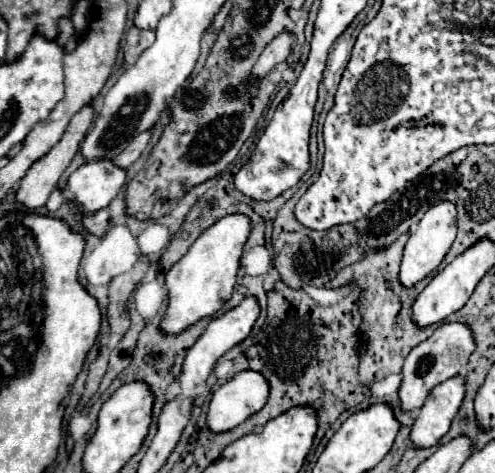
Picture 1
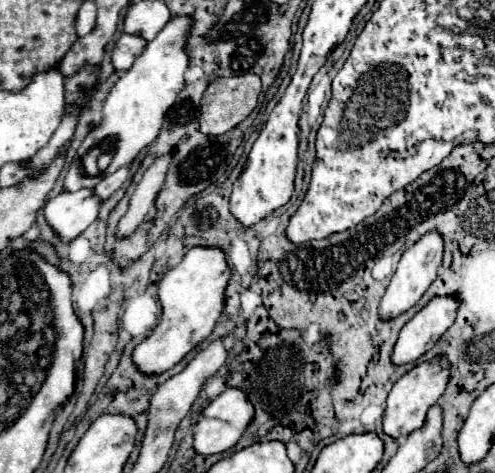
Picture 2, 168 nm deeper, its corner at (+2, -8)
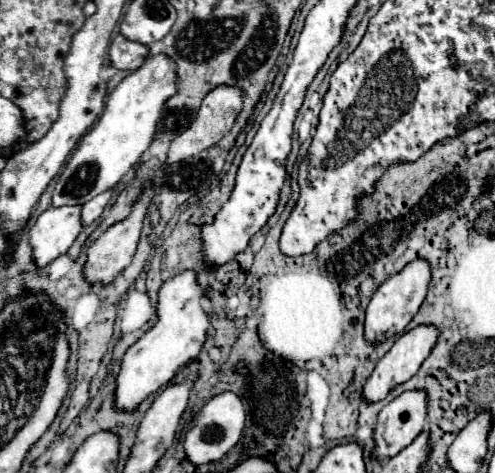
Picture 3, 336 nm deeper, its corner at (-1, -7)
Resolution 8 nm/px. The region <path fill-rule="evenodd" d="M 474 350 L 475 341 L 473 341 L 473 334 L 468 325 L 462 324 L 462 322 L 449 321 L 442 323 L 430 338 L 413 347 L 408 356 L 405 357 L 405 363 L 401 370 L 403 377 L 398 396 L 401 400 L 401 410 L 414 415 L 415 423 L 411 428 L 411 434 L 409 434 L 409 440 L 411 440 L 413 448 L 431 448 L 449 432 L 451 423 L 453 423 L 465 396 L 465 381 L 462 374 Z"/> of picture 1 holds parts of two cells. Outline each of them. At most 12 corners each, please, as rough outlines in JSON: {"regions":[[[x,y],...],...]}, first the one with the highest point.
{"regions":[[[442,323],[405,357],[401,410],[416,414],[435,386],[463,374],[475,341]],[[462,374],[431,390],[414,414],[413,448],[447,432],[465,396]]]}

